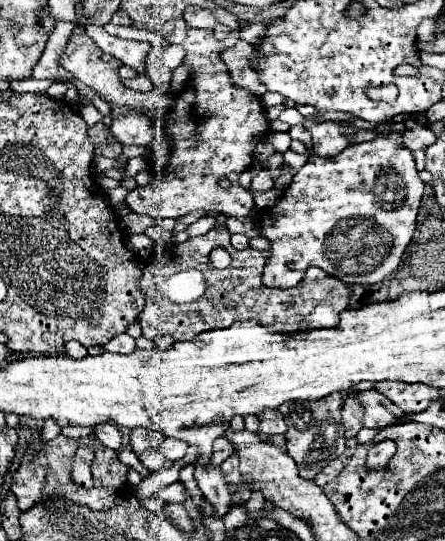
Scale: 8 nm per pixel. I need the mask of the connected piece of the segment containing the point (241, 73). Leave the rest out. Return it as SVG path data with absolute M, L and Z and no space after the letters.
M239 40L233 48L221 52L223 62L229 68L233 84L241 88L249 88L255 96L263 96L267 88L259 80L259 70L253 68L255 62L255 48L243 40Z

